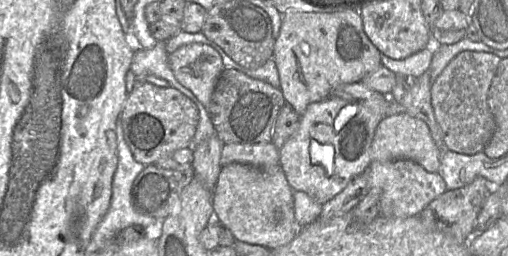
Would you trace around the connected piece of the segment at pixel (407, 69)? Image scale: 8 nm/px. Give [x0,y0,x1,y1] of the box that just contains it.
[381,30,437,78]

